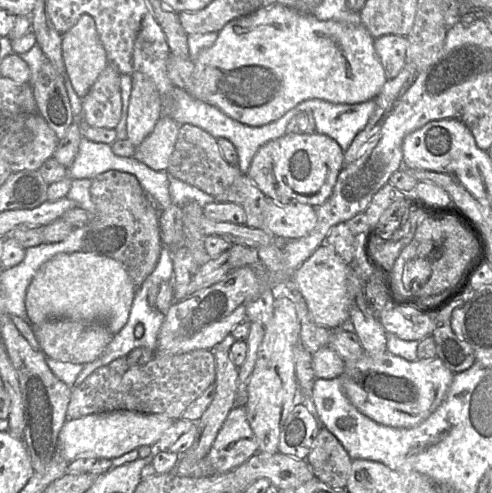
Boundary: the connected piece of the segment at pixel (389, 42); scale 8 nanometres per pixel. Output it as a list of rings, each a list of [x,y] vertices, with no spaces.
[[[384,35],[374,40],[376,54],[387,80],[395,78],[406,64],[408,40],[397,35]]]

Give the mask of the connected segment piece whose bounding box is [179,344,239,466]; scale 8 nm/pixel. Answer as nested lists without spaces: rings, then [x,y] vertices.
[[[227,344],[217,346],[213,349],[215,358],[215,396],[202,417],[197,421],[197,434],[191,447],[180,455],[179,461],[187,460],[191,465],[195,465],[198,461],[205,458],[210,451],[217,434],[222,427],[231,409],[236,405],[238,392],[238,372],[239,367],[235,366],[231,361]]]

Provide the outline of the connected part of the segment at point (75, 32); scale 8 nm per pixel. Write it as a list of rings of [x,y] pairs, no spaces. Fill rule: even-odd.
[[[82,15],[62,37],[62,57],[70,83],[83,99],[108,64],[94,19]]]

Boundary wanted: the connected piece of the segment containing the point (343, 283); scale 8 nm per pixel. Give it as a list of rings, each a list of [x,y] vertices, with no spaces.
[[[322,244],[295,270],[292,285],[303,296],[315,324],[339,328],[350,317],[350,294],[348,292],[349,264],[346,264],[332,246]]]

